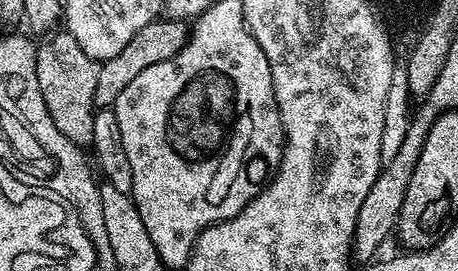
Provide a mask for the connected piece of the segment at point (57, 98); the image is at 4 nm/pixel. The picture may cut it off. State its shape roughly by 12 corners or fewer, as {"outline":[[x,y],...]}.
{"outline":[[68,31],[37,45],[47,115],[92,146],[101,66]]}

